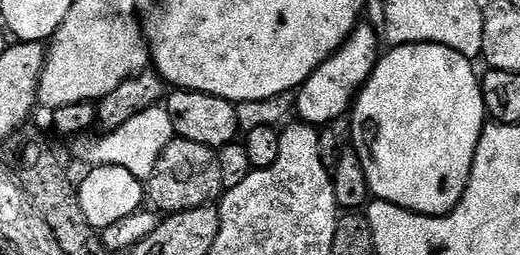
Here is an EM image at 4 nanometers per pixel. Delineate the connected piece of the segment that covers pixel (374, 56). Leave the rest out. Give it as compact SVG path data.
M365 24L357 25L350 37L336 50L328 60L324 61L297 91L294 112L305 125L323 126L344 117L351 111L355 97L380 59L378 42L379 33Z

